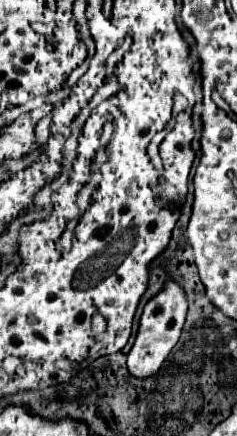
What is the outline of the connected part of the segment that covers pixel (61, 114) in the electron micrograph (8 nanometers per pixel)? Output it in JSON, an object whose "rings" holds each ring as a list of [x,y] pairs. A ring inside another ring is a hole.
{"rings":[[[66,100],[62,107],[54,108],[51,106],[52,120],[65,120],[72,122],[79,114],[79,102],[76,100]]]}

